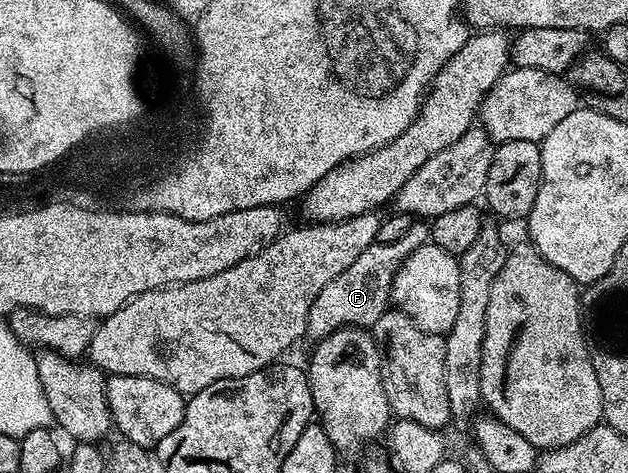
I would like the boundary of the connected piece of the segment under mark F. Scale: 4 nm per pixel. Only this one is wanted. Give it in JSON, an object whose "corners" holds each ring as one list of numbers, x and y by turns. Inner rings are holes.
{"corners":[[413,221,408,234,396,242,373,242,346,272,338,272,314,300,308,317,307,337,319,340,330,336,335,330,345,328,372,328,377,320,389,309,392,285,398,268,419,247,430,238,430,226,427,221]]}

